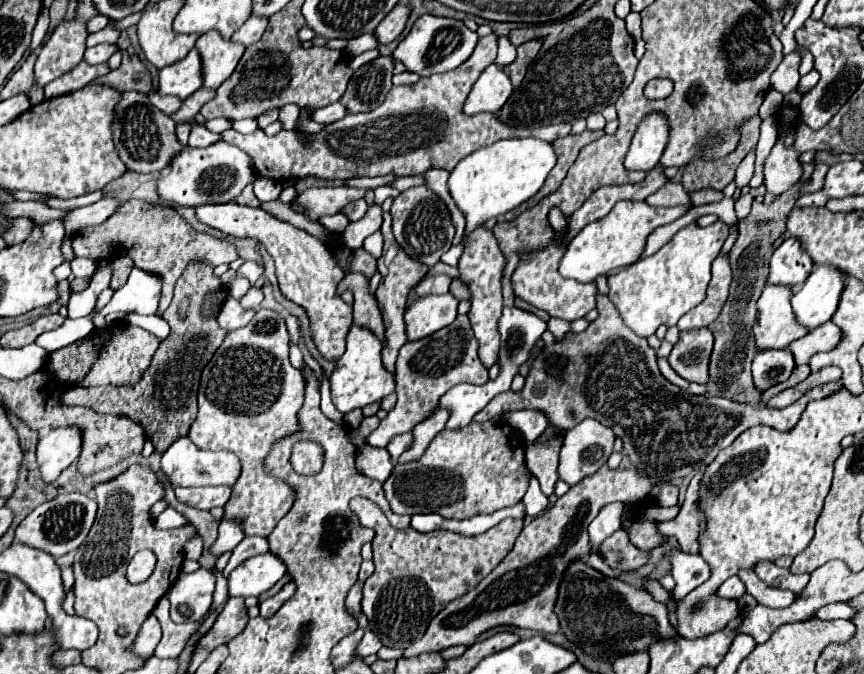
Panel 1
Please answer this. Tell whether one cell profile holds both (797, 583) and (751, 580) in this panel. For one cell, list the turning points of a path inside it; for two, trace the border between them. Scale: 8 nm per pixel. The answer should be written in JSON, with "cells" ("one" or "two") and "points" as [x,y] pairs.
{"cells":"two","points":[[754,571],[757,577],[769,587],[776,587],[777,589],[784,589],[797,594]]}

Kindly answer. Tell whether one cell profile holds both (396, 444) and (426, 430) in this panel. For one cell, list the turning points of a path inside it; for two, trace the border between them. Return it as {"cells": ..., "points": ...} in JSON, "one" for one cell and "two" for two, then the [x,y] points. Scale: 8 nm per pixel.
{"cells":"two","points":[[397,463],[398,458],[410,447],[410,444],[412,443],[411,432]]}

